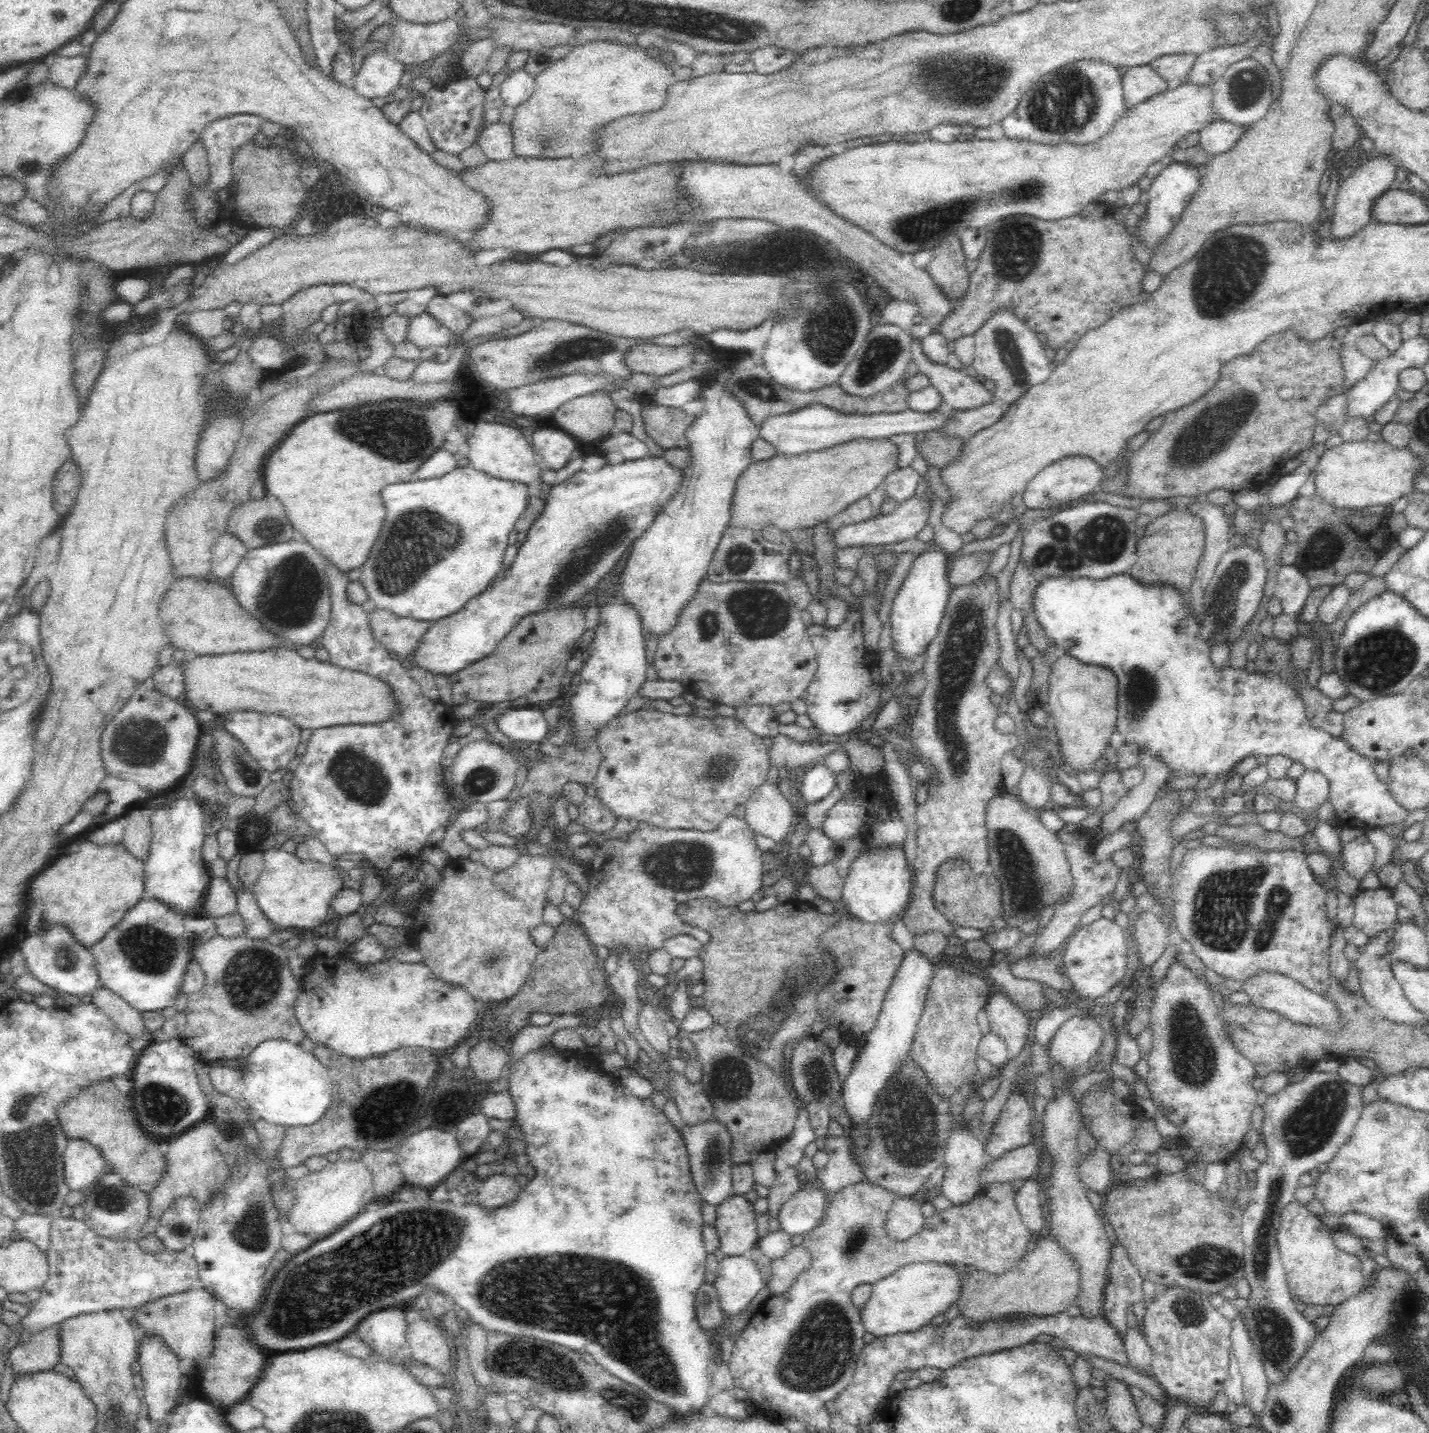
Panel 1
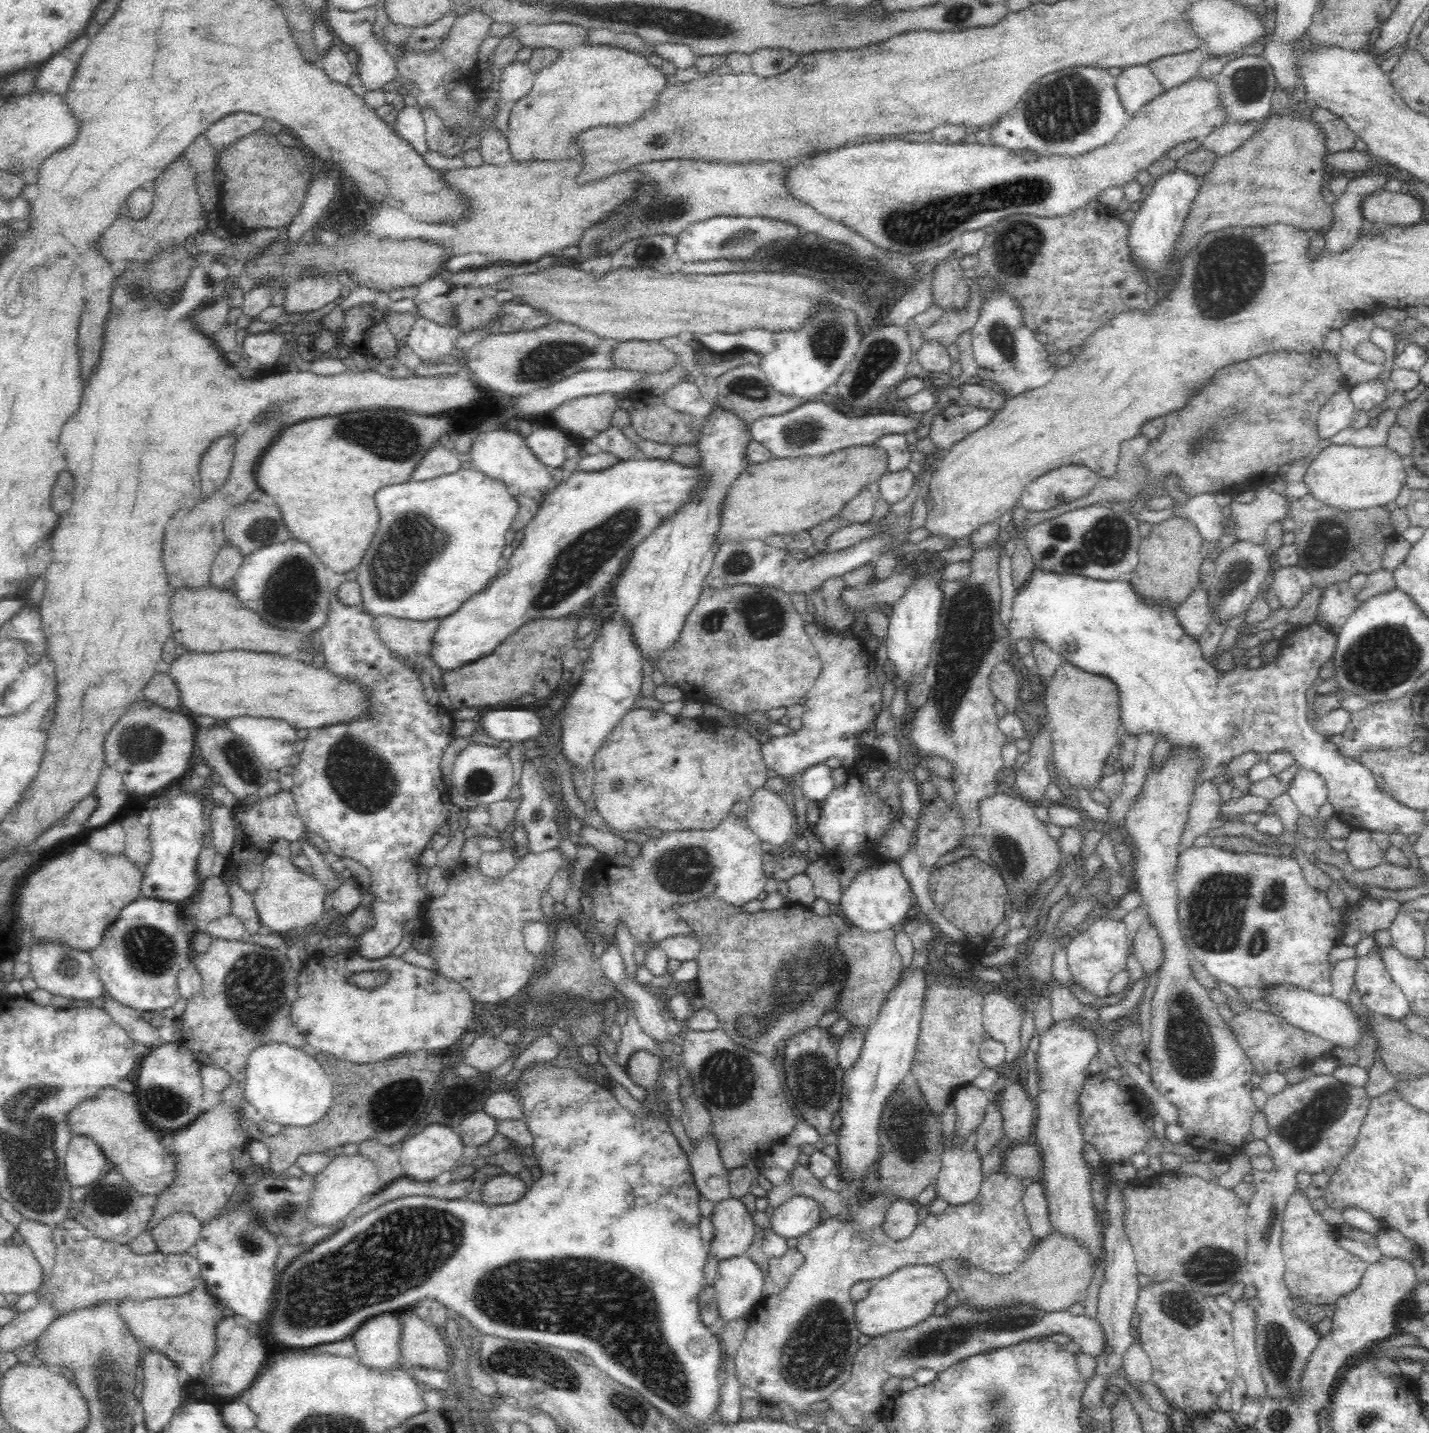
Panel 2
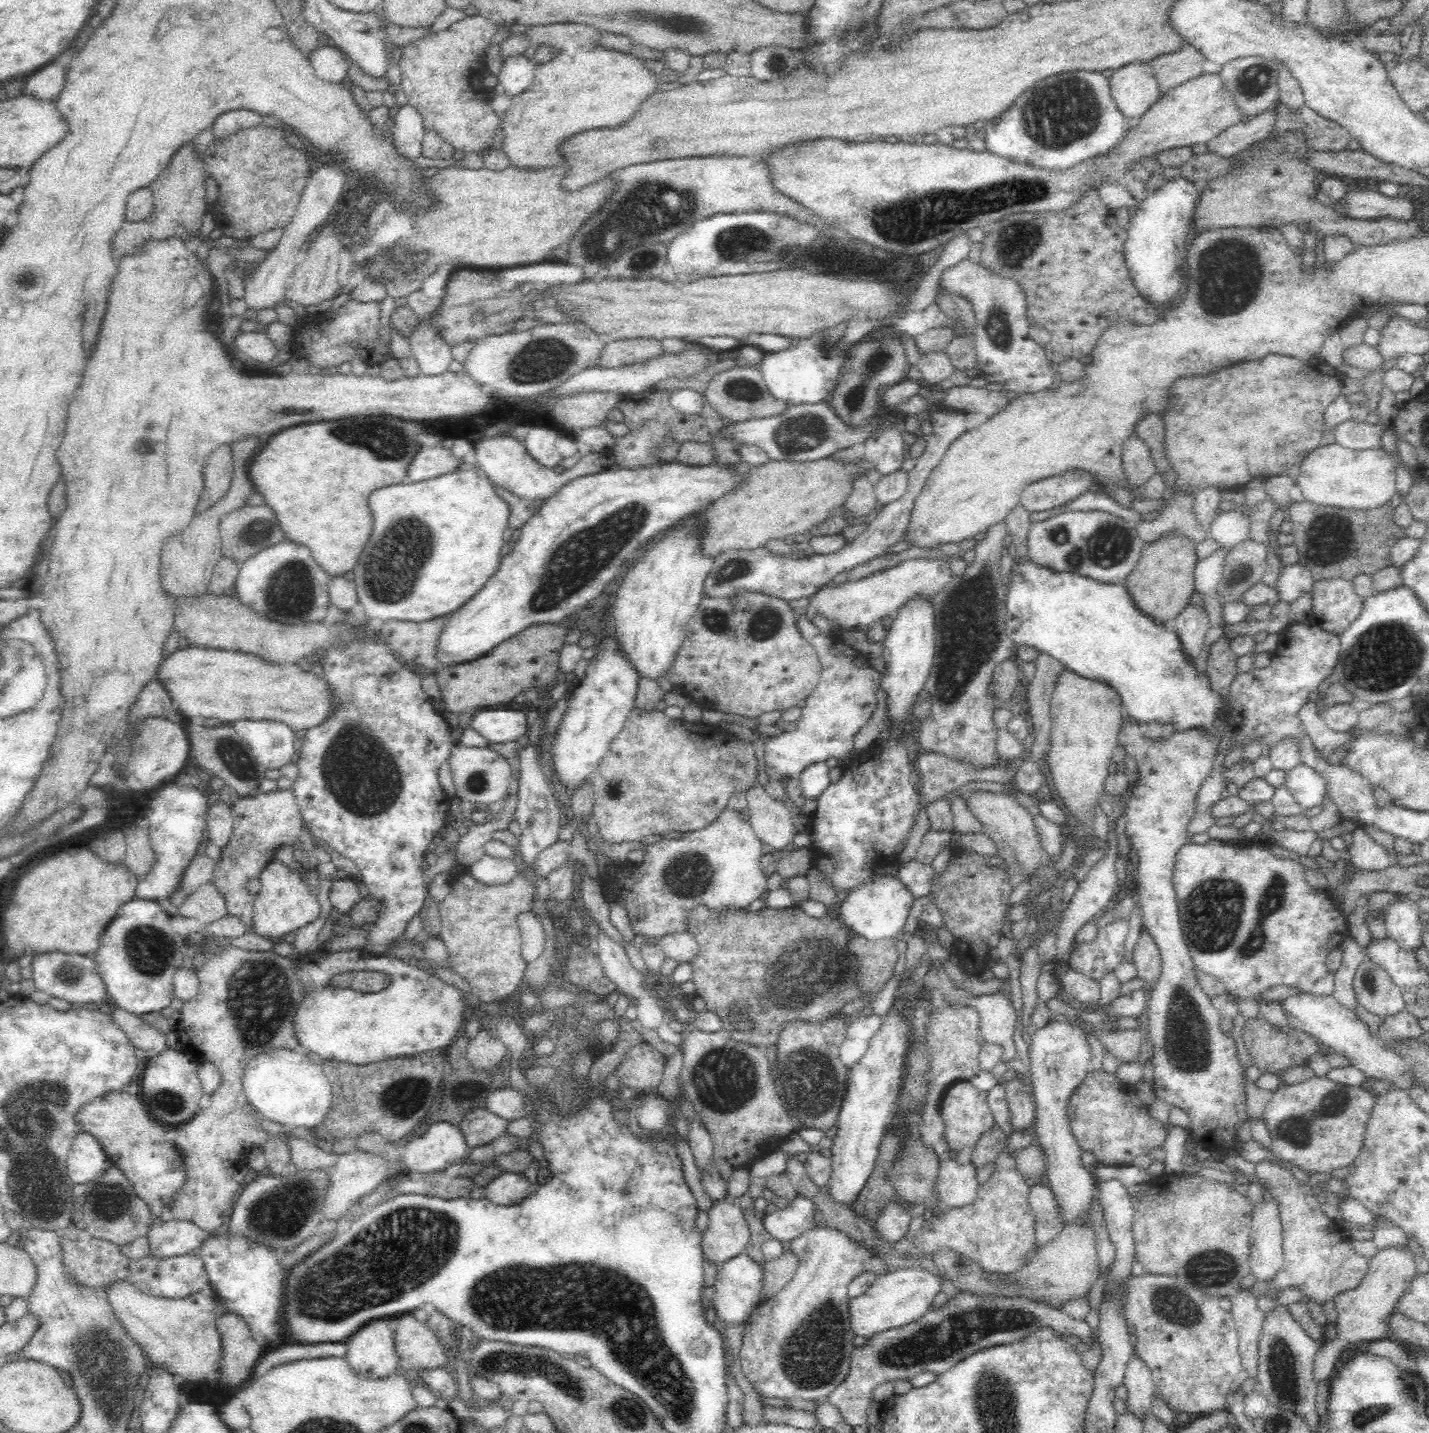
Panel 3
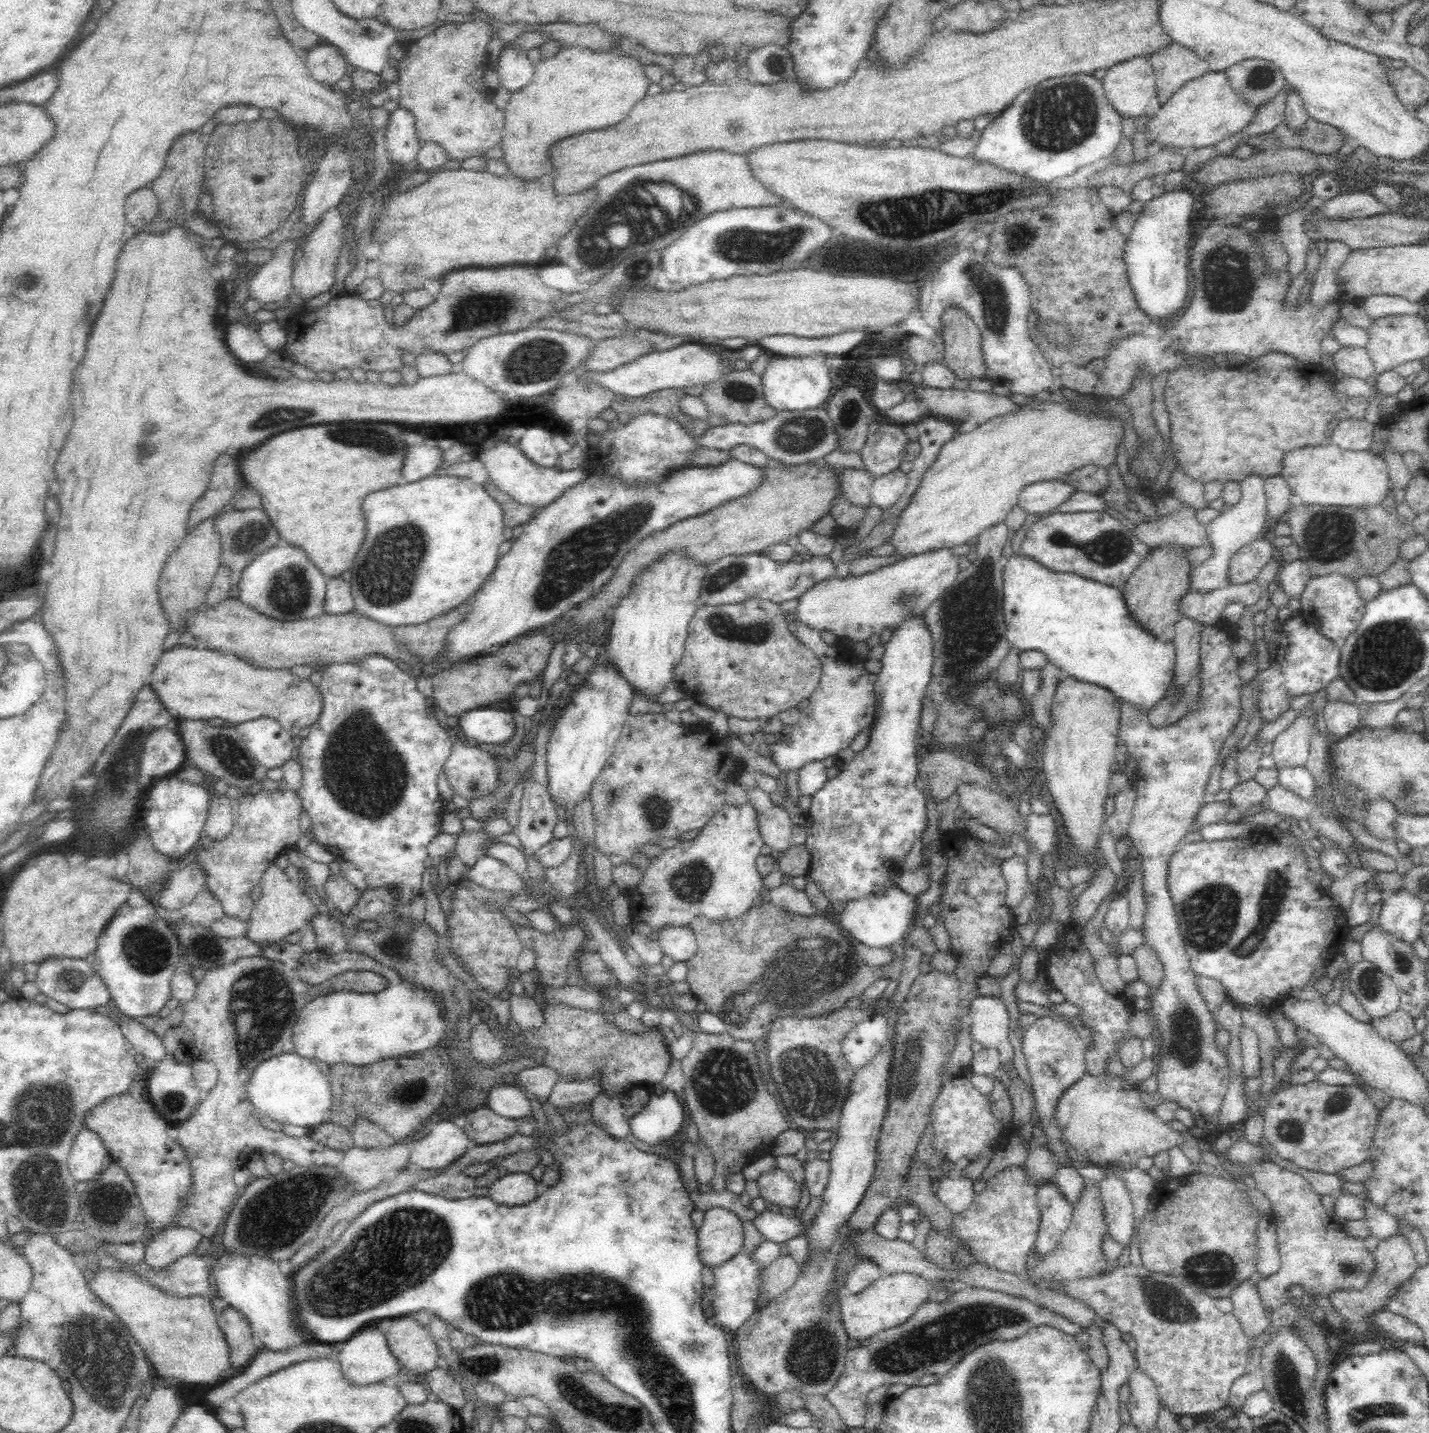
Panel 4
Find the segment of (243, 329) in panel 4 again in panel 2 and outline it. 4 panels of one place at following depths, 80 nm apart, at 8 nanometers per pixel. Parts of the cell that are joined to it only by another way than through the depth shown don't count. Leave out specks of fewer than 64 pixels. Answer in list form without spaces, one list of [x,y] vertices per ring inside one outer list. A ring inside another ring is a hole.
[[[274,332],[249,334],[243,340],[244,356],[253,359],[259,368],[274,366],[282,355],[282,346],[288,336]]]

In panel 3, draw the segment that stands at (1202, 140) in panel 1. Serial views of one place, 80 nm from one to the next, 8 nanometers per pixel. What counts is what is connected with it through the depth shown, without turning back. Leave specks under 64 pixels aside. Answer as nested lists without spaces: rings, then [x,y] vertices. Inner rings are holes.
[[[1273,109],[1266,110],[1254,118],[1245,118],[1226,128],[1218,136],[1208,140],[1208,150],[1223,157],[1231,157],[1244,147],[1266,136],[1275,125]]]

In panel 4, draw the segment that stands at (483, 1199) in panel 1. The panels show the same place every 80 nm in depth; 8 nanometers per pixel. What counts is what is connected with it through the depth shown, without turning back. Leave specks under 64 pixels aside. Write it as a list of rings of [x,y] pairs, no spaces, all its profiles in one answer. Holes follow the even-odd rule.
[[[506,1173],[489,1186],[489,1198],[495,1203],[518,1206],[532,1202],[540,1190],[529,1173]]]

